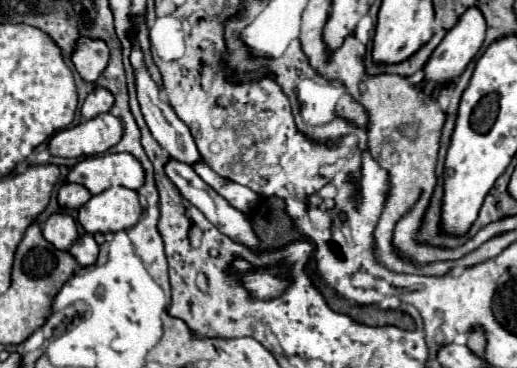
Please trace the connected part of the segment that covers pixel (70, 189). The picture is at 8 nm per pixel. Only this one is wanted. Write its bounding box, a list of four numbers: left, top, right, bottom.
[59,184,91,208]

